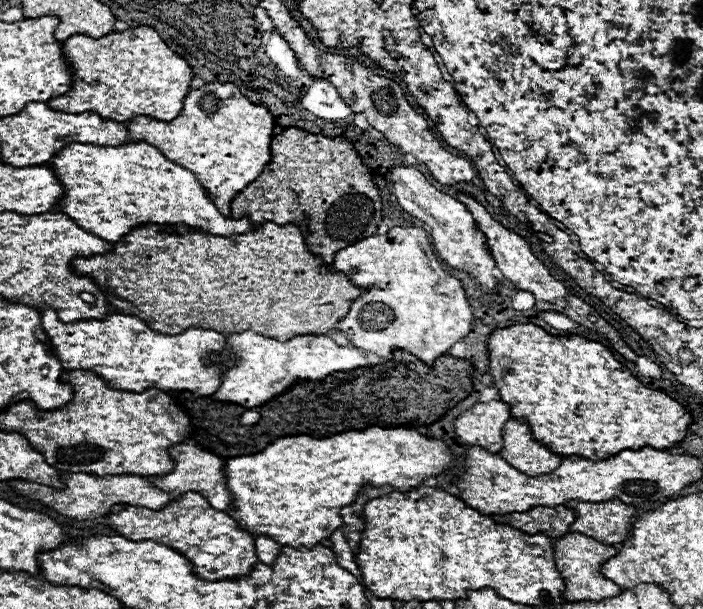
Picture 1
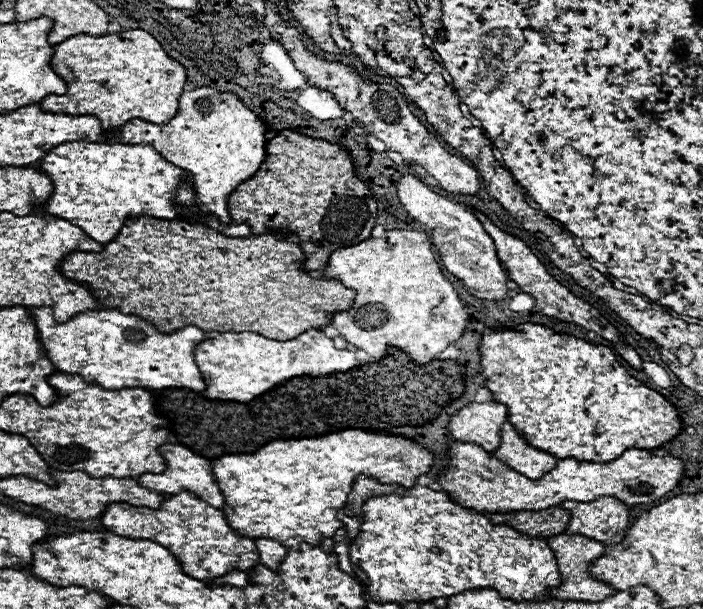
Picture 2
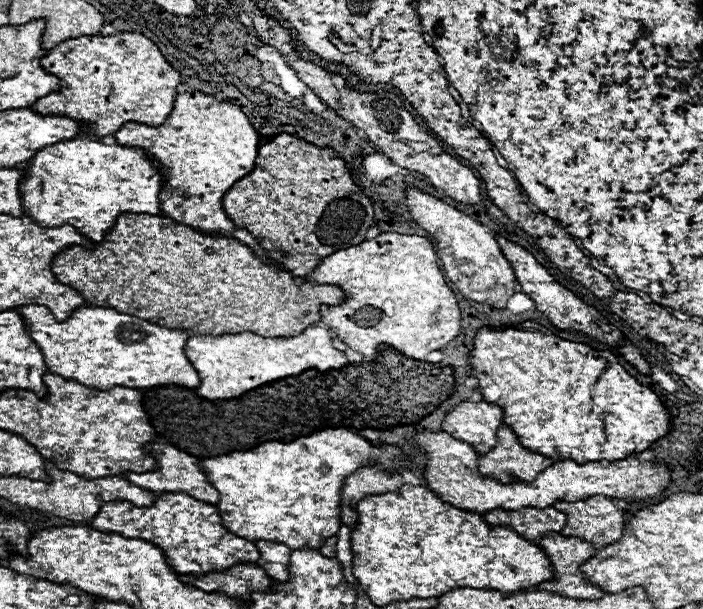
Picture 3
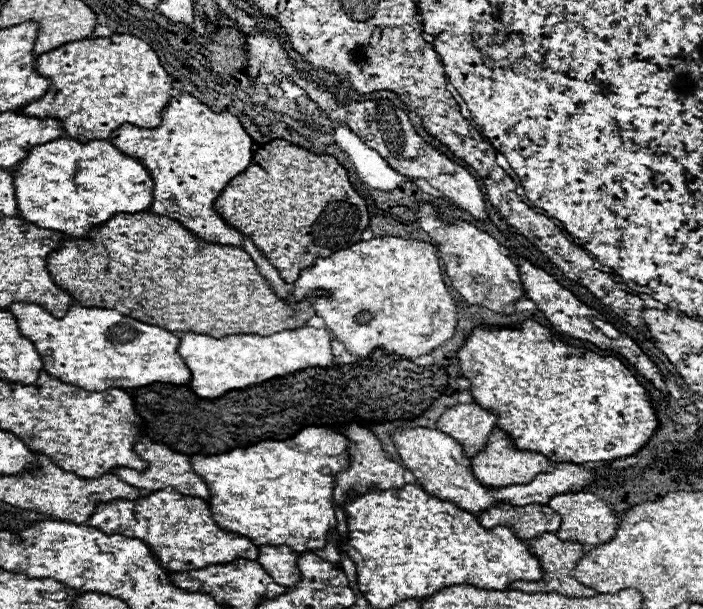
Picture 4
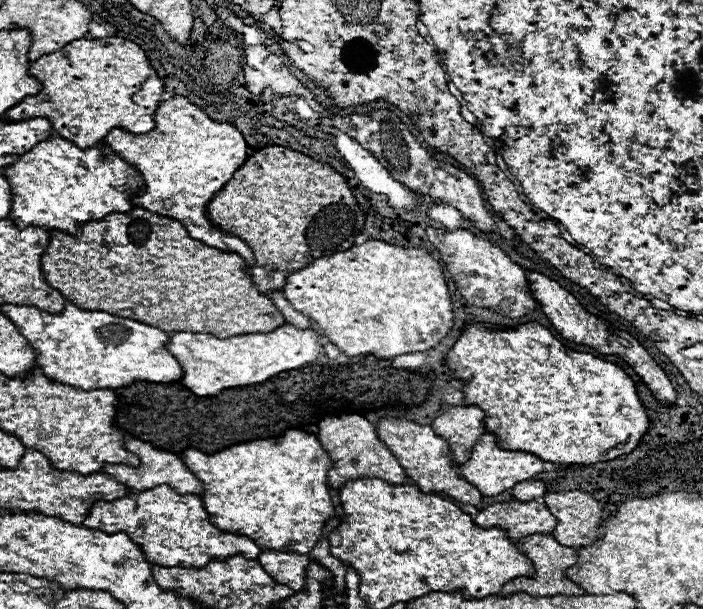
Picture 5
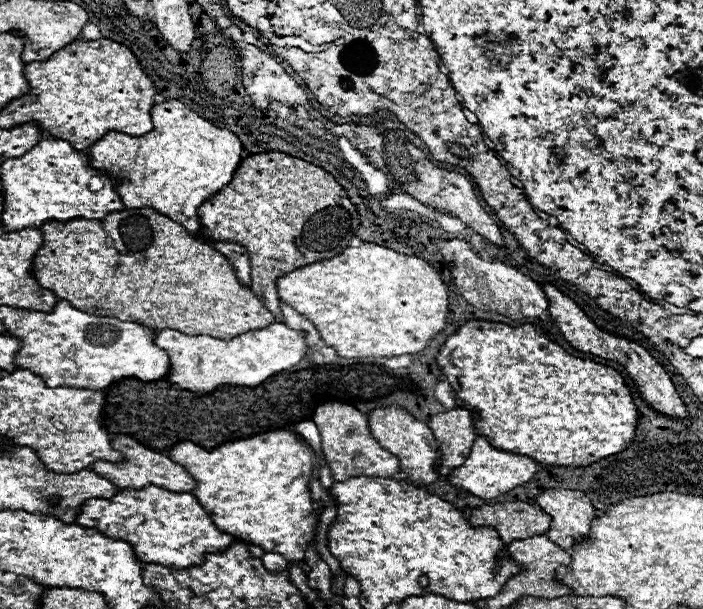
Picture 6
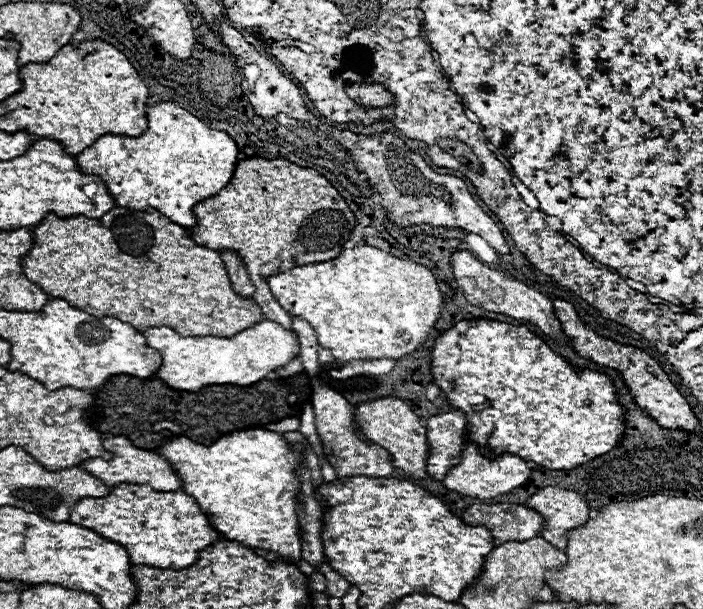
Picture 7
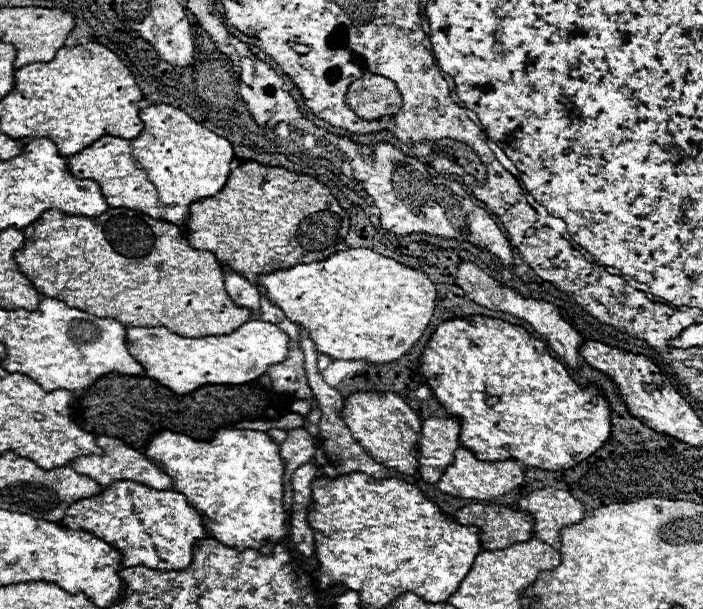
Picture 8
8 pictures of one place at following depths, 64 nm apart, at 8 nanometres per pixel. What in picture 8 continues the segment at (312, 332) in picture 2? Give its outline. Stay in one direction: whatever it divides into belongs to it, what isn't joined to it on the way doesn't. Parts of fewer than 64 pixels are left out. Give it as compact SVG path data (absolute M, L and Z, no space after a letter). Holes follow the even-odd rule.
M248 320L232 334L204 338L182 338L166 328L126 328L128 348L144 366L144 376L160 380L174 392L192 392L204 384L246 384L288 356L288 336L262 320Z

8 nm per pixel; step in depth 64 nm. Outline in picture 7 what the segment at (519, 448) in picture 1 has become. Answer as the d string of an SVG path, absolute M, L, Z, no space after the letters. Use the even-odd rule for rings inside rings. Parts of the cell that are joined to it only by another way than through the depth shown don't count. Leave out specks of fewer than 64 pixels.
M474 444L464 446L460 454L462 454L460 462L448 470L448 474L444 476L442 484L444 484L446 490L458 492L462 496L480 498L480 500L496 498L500 494L506 494L506 492L522 486L528 480L528 476L530 476L528 462L524 462L522 458L518 458L514 454L504 454L504 456L498 456L498 458L490 460L490 458L484 458Z

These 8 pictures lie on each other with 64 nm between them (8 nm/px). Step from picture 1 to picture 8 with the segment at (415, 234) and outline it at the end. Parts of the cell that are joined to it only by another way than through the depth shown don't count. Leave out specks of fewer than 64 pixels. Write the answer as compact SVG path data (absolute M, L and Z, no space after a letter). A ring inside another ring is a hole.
M368 248L344 250L316 260L310 264L296 264L292 268L276 270L258 276L258 286L266 288L266 296L276 304L288 320L308 330L312 342L320 354L332 360L362 360L370 364L390 364L406 354L418 338L424 334L434 308L436 308L436 288L426 274L398 264L392 258L376 254Z

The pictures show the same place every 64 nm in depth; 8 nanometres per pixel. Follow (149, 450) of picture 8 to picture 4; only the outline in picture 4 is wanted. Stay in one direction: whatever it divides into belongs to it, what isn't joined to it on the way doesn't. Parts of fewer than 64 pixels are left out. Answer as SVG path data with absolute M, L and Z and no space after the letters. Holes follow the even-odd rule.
M304 428L282 442L260 442L248 448L234 448L220 456L192 456L194 472L206 482L210 490L210 512L214 522L228 532L242 534L250 538L256 546L290 546L296 552L310 552L326 544L328 530L336 528L334 516L334 476L348 466L344 436L332 432L330 428Z

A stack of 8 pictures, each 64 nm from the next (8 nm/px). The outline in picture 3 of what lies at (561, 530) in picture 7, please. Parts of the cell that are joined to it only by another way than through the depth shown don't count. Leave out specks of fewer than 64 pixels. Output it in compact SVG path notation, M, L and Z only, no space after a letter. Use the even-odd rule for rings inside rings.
M590 496L576 502L558 500L552 506L566 514L566 526L560 532L564 536L582 538L592 546L614 544L622 536L624 516L606 496Z

